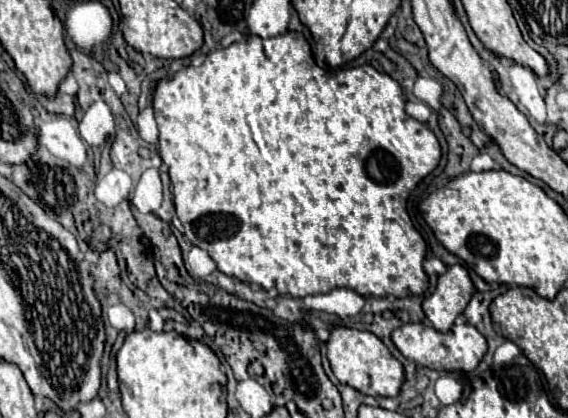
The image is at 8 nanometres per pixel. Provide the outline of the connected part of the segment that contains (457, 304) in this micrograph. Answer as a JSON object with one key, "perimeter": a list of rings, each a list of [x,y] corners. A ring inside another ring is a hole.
{"perimeter":[[[459,263],[457,265],[451,265],[451,267],[447,267],[447,273],[439,277],[439,283],[437,283],[435,293],[429,295],[423,301],[423,311],[429,317],[429,321],[433,323],[433,327],[437,331],[443,331],[445,333],[445,331],[451,329],[451,325],[455,323],[455,319],[465,311],[465,307],[471,301],[473,293],[475,293],[475,285],[473,285],[467,269],[463,265],[459,265]]]}

